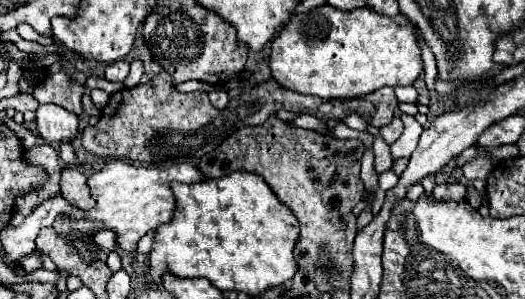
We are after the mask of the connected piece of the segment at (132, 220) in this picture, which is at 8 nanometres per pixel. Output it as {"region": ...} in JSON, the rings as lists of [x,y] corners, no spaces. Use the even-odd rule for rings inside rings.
{"region":[[[111,160],[103,166],[103,170],[89,176],[87,184],[91,186],[91,194],[97,200],[97,206],[85,212],[85,218],[69,222],[59,216],[53,222],[53,228],[63,234],[71,228],[81,232],[97,232],[101,228],[109,228],[117,234],[117,242],[125,252],[135,254],[139,238],[149,232],[157,230],[161,224],[171,222],[175,214],[175,194],[171,190],[171,180],[179,182],[203,182],[207,180],[205,174],[193,164],[175,164],[171,168],[157,168],[157,166],[133,166],[125,160]]]}

